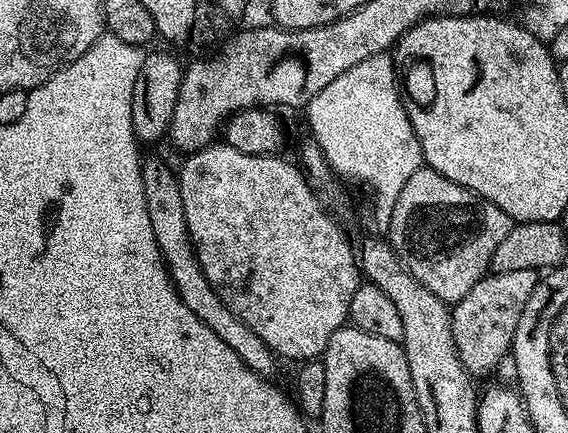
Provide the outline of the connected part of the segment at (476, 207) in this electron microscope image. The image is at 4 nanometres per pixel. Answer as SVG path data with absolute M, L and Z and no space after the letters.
M423 166L399 190L387 239L404 268L420 284L439 299L456 302L490 271L495 250L507 238L510 227L509 215L499 206Z

